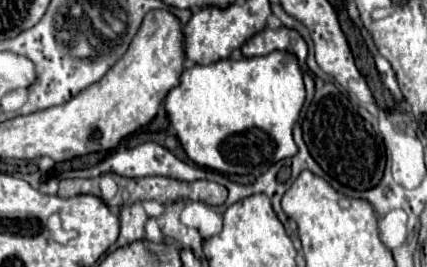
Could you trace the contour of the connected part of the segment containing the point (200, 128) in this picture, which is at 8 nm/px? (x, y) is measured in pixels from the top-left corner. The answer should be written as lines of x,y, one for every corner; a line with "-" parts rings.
273,51
263,57
243,57
239,61
223,59
211,65
193,65
191,69
185,69
181,83
165,97
165,111
169,123
177,131
177,139
181,141
185,153
199,167
213,169
225,175
251,173
259,177
273,163
297,153
291,129
299,117
303,101
305,85
295,55
287,51

